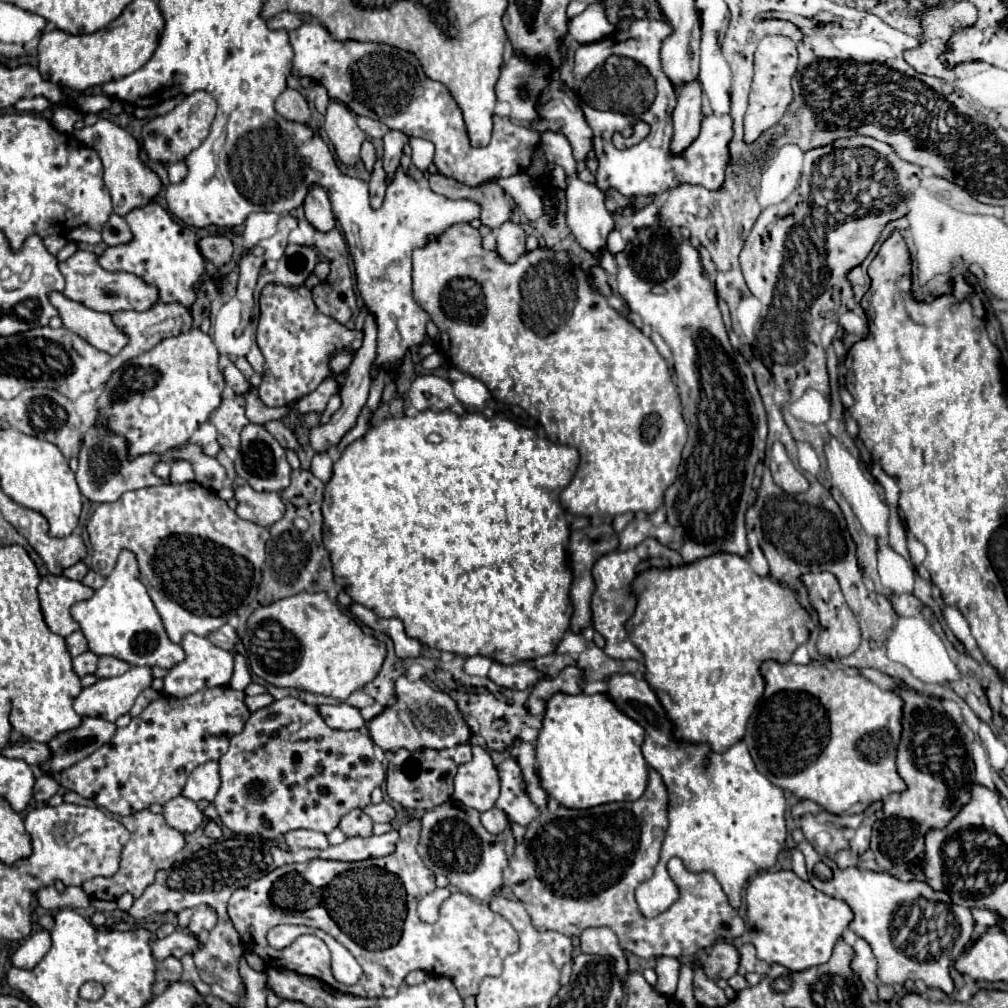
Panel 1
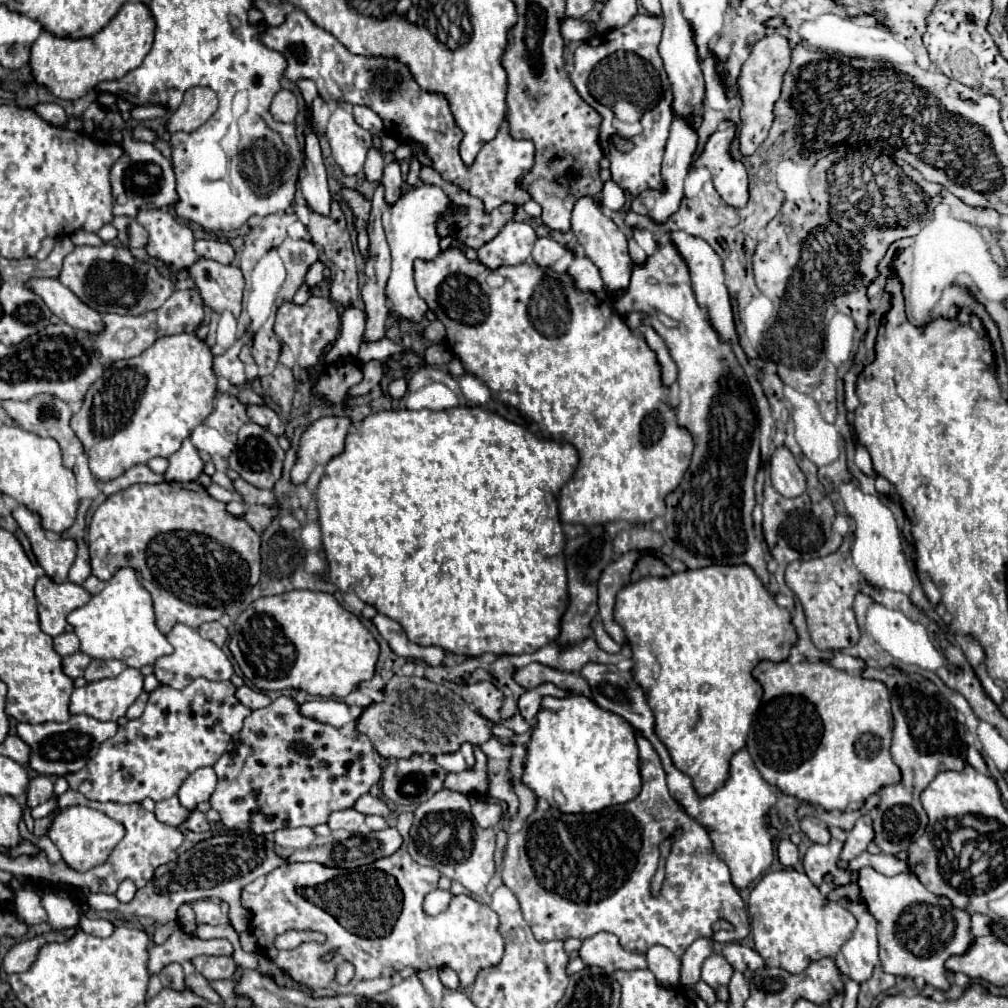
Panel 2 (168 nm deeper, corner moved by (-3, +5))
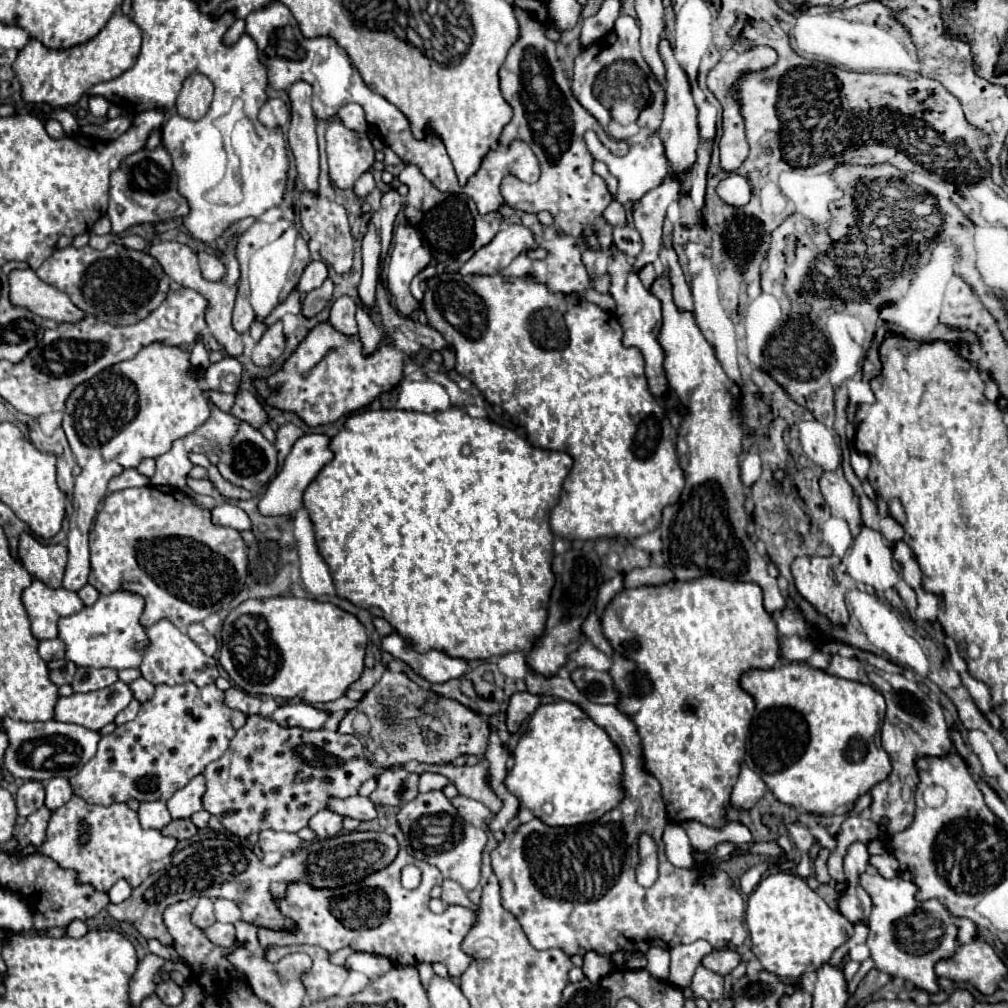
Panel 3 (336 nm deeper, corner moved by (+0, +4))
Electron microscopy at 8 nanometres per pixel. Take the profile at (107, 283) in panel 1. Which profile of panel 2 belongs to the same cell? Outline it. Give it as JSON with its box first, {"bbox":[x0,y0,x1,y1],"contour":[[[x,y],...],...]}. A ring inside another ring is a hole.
{"bbox":[59,243,175,315],"contour":[[[111,243],[101,247],[75,247],[65,257],[59,281],[91,309],[117,315],[143,315],[159,309],[175,291],[173,281],[163,277],[153,263],[139,261],[127,247],[115,247]]]}

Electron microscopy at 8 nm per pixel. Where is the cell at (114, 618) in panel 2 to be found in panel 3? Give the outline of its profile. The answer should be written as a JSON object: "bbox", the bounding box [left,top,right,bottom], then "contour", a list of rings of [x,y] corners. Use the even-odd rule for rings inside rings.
{"bbox":[58,590,150,668],"contour":[[[116,590],[100,596],[96,604],[84,606],[80,612],[58,620],[58,638],[66,644],[66,658],[84,668],[138,668],[150,640],[140,624],[144,598],[128,590]]]}

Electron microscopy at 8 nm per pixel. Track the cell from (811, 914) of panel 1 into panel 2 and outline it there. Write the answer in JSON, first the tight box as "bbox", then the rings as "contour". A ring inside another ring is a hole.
{"bbox":[747,869,857,973],"contour":[[[795,869],[763,875],[751,891],[747,911],[755,937],[755,951],[769,967],[781,967],[789,973],[801,973],[811,961],[837,955],[857,927],[857,919],[853,919],[843,905],[823,897],[811,879]]]}

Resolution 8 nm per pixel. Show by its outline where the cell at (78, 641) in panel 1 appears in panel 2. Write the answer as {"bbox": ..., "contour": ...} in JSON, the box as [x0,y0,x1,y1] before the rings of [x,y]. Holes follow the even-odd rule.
{"bbox":[53,633,79,657],"contour":[[[63,633],[63,635],[53,637],[53,647],[61,657],[67,657],[79,651],[79,639],[75,633]]]}

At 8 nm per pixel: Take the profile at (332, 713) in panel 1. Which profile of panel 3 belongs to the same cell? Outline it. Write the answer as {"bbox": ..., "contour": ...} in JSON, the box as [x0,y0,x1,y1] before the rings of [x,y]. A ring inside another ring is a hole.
{"bbox":[268,702,330,730],"contour":[[[300,702],[296,706],[284,704],[274,714],[270,714],[268,718],[278,720],[278,724],[282,724],[282,726],[300,726],[306,730],[320,730],[320,728],[324,728],[328,716],[330,716],[328,712],[314,708],[312,704]]]}

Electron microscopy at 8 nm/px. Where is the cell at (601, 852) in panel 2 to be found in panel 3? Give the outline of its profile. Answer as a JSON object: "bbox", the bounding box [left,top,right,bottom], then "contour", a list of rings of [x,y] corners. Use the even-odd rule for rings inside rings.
{"bbox":[490,670,746,954],"contour":[[[532,670],[526,672],[526,686],[530,694],[550,694],[562,700],[578,704],[598,726],[606,728],[608,736],[616,742],[622,752],[624,760],[624,800],[620,806],[606,812],[600,820],[588,826],[588,832],[560,832],[560,826],[548,826],[540,818],[532,818],[526,824],[520,824],[512,834],[508,834],[498,848],[490,854],[494,862],[494,874],[500,880],[500,892],[504,900],[504,908],[510,910],[524,934],[528,936],[530,944],[536,950],[546,948],[560,948],[566,954],[578,954],[578,950],[596,950],[602,954],[612,954],[618,950],[624,952],[648,952],[652,946],[660,946],[664,950],[672,950],[678,944],[690,944],[694,940],[708,940],[716,950],[722,948],[738,948],[746,940],[746,926],[744,926],[744,900],[734,888],[730,876],[724,870],[712,868],[708,864],[708,854],[696,852],[692,868],[678,868],[668,862],[664,852],[662,834],[668,826],[668,810],[662,798],[660,782],[646,770],[642,742],[638,730],[630,716],[620,712],[616,706],[594,704],[582,696],[576,684],[570,678],[560,676],[542,676]],[[648,834],[658,844],[658,860],[660,860],[660,876],[654,886],[642,888],[636,882],[636,868],[640,864],[638,854],[638,838]]]}

